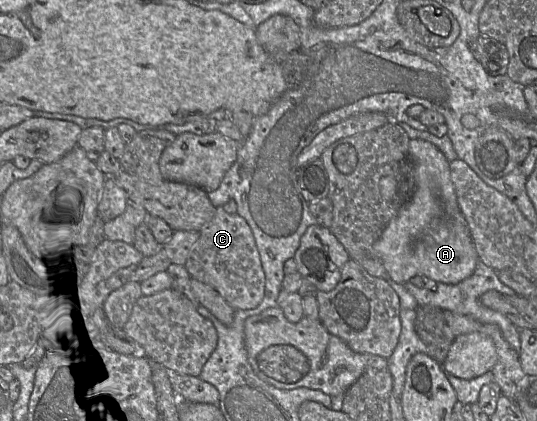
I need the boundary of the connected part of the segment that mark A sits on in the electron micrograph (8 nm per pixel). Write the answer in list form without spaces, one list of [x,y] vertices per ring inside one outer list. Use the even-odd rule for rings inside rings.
[[[410,139],[409,150],[414,162],[415,191],[389,221],[374,243],[373,250],[383,262],[390,280],[396,283],[405,284],[414,276],[426,276],[437,283],[457,284],[473,274],[479,258],[457,202],[450,178],[449,162],[434,144],[423,139]]]

